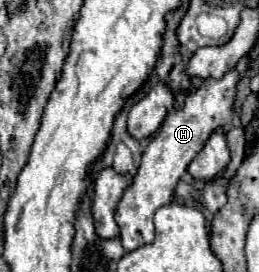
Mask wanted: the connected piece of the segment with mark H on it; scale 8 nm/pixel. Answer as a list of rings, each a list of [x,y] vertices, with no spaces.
[[[231,68],[221,78],[207,78],[203,84],[189,92],[185,98],[185,104],[181,108],[173,108],[155,136],[151,138],[149,146],[145,148],[141,156],[141,164],[137,168],[137,174],[133,176],[133,184],[123,192],[123,198],[115,212],[115,222],[121,228],[121,242],[127,252],[137,250],[153,240],[155,228],[153,228],[153,214],[159,206],[165,206],[173,200],[173,192],[181,176],[187,172],[189,162],[195,158],[195,154],[205,146],[207,138],[233,118],[235,98],[237,98],[237,82],[239,72]]]

